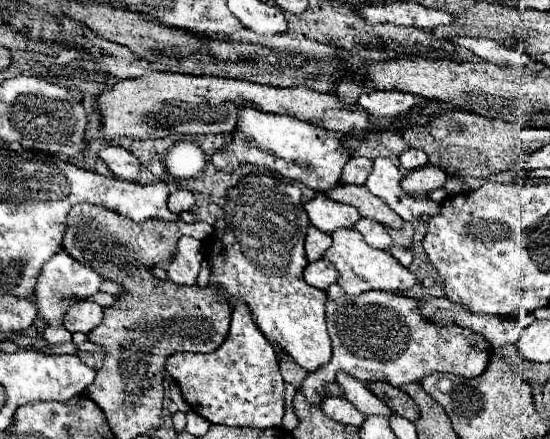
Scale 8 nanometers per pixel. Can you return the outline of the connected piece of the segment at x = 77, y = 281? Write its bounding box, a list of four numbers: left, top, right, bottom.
[35,250,103,346]

